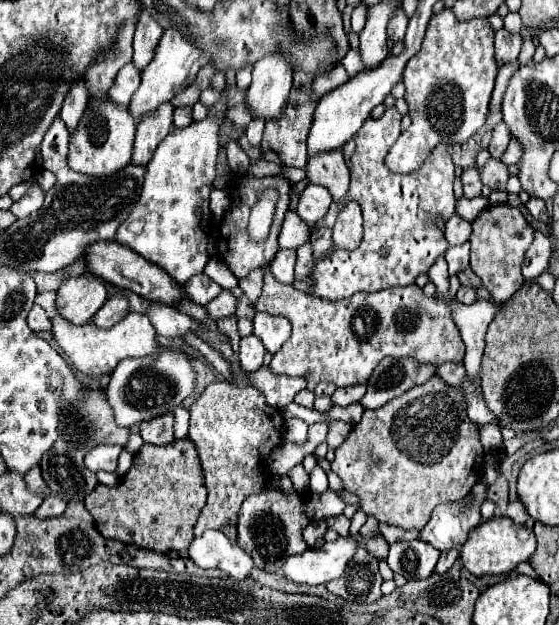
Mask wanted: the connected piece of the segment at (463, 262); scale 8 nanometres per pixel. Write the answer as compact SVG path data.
M457 244L449 246L445 252L445 260L449 264L449 274L461 272L465 266L469 266L469 244Z

